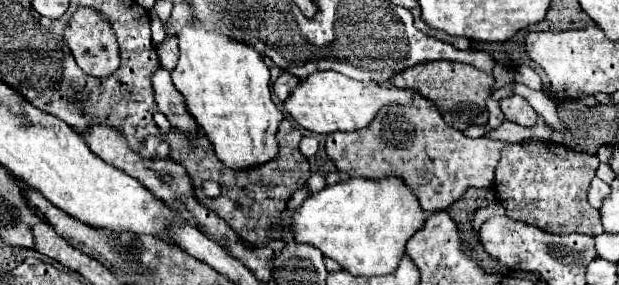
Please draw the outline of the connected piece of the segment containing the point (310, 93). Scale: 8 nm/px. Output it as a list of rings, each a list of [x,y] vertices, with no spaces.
[[[320,71],[310,75],[306,81],[300,81],[292,97],[284,101],[284,111],[290,113],[300,127],[314,133],[330,135],[334,131],[356,131],[368,127],[382,107],[410,105],[416,93],[418,93],[416,89],[398,89],[394,85],[362,83],[338,71]]]

